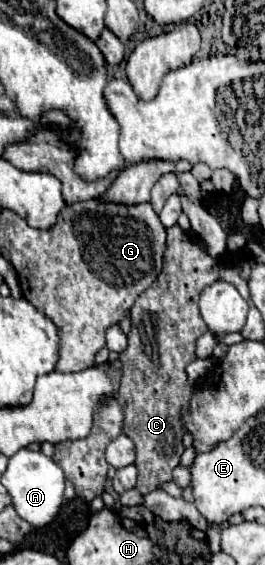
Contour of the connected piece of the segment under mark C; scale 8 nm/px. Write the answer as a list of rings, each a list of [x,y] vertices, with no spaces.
[[[180,226],[166,228],[166,250],[162,258],[162,270],[154,284],[138,296],[134,306],[130,308],[132,328],[128,332],[128,348],[120,354],[122,360],[122,382],[116,394],[118,404],[124,410],[124,434],[136,444],[136,468],[138,468],[138,484],[136,488],[146,496],[148,492],[160,488],[160,484],[172,480],[172,470],[178,466],[180,456],[184,452],[182,436],[184,422],[182,414],[190,406],[192,386],[188,386],[186,366],[196,360],[196,340],[208,330],[200,312],[198,312],[198,296],[200,292],[218,280],[218,262],[206,252],[204,246],[196,244],[188,234],[180,230]]]

